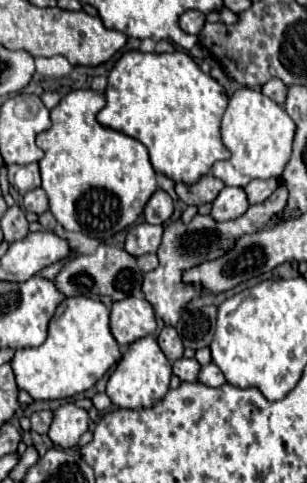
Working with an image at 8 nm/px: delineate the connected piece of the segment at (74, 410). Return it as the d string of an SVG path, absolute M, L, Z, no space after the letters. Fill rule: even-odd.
M67 403L55 411L55 419L49 429L49 439L63 449L71 449L79 443L79 437L87 429L89 429L87 411L73 403Z

